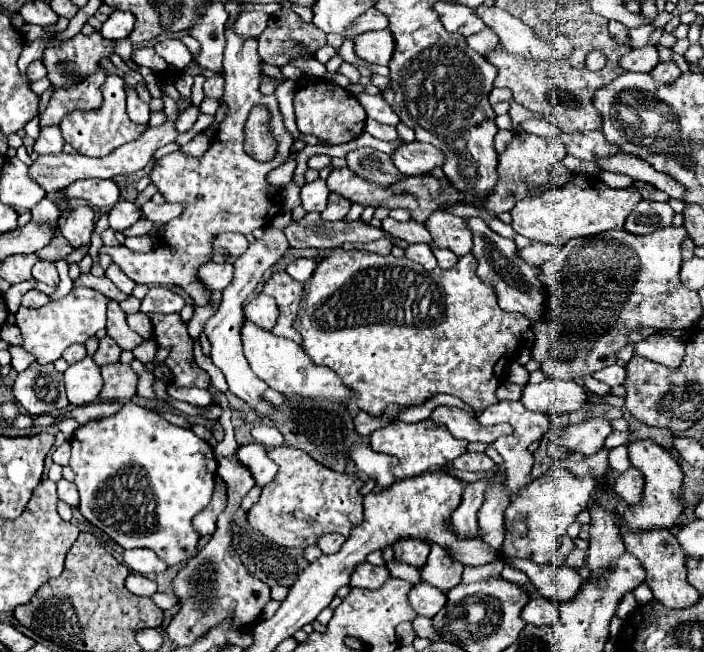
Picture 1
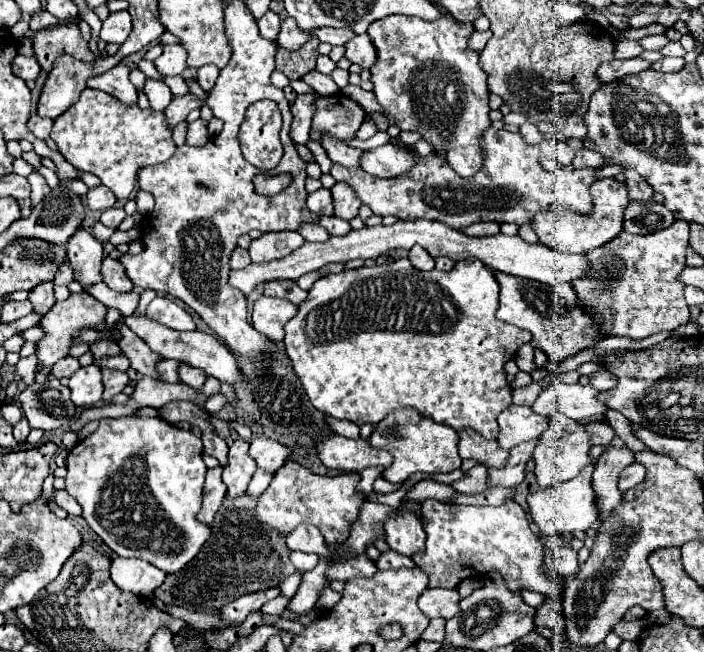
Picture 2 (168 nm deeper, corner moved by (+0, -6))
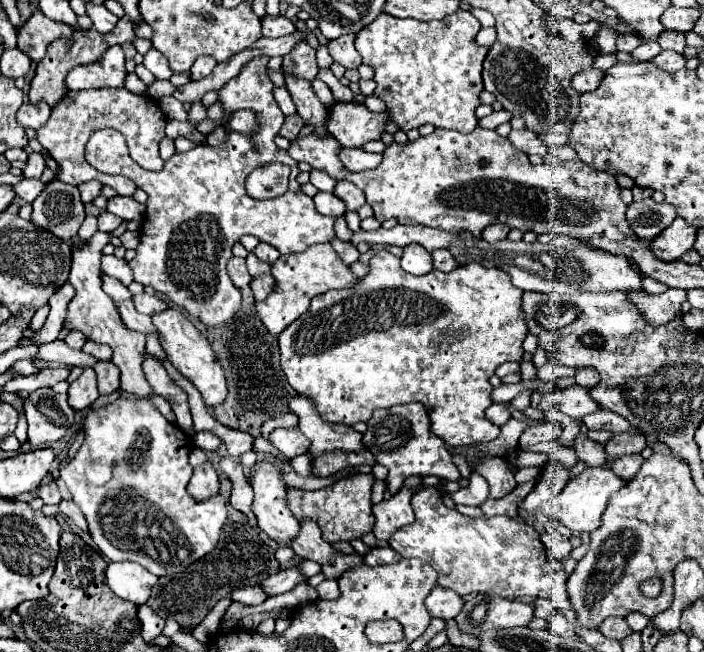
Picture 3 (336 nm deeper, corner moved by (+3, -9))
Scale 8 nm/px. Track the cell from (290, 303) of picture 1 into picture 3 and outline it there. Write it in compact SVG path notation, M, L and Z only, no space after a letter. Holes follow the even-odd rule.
M270 273L260 275L260 277L254 277L250 281L250 287L254 291L254 299L256 301L262 301L262 299L266 299L272 293L272 289L274 289L274 277Z

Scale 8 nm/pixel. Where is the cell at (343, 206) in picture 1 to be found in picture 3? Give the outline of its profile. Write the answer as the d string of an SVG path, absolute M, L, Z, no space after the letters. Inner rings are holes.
M338 181L336 189L334 189L334 195L340 197L344 203L346 203L346 209L348 211L356 211L360 209L364 203L366 203L366 195L362 189L358 189L354 183L350 181Z

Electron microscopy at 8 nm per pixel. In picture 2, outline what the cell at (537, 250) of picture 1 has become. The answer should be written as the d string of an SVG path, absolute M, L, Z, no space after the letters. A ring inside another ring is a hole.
M397 220L393 226L373 226L373 228L363 228L363 230L351 230L349 234L335 238L331 236L327 242L317 244L317 242L305 242L299 250L295 250L293 254L287 254L285 258L277 260L277 262L267 262L263 266L247 266L243 270L231 270L229 272L229 284L233 288L237 288L243 296L249 296L251 290L259 284L259 282L269 282L269 280L297 280L299 276L313 272L325 264L331 262L347 262L353 258L361 258L365 262L375 262L379 256L395 250L395 248L405 248L409 250L411 246L423 246L433 258L437 256L447 256L453 262L459 262L463 258L477 258L481 260L485 266L505 272L505 274L513 274L513 276L521 276L521 278L529 278L529 280L537 280L537 282L545 282L545 284L563 284L563 282L571 282L579 276L583 276L583 272L587 270L587 262L583 254L561 254L557 250L549 250L549 246L541 246L541 242L537 244L527 244L523 242L519 236L505 236L505 234L497 234L497 236L489 236L489 238L471 238L461 234L461 230L449 228L443 222L433 222L433 220L413 220L413 222L405 222L405 220Z

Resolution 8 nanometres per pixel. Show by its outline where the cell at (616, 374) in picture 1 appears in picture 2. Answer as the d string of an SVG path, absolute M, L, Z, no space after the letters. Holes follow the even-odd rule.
M601 370L601 372L595 372L595 374L591 374L589 378L591 378L591 386L593 386L593 388L597 388L599 392L605 392L605 390L613 390L613 388L619 384L617 376L615 376L613 372L609 372L609 370Z

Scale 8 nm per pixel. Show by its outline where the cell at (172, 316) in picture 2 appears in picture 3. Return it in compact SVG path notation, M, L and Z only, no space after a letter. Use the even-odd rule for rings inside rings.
M166 309L164 313L154 315L152 323L160 333L160 345L166 351L168 361L176 367L176 371L180 375L184 375L200 391L204 403L210 405L210 407L216 407L216 405L224 403L224 399L228 395L224 369L222 369L216 353L212 351L210 343L206 341L206 337L190 323L190 319L176 309Z

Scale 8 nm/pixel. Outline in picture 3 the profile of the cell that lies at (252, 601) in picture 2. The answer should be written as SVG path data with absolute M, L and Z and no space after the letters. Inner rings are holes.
M288 567L288 569L278 571L276 575L270 575L262 583L262 589L264 589L266 595L280 595L280 593L286 593L286 591L294 589L296 585L300 585L304 581L306 581L306 577L300 573L298 567Z

